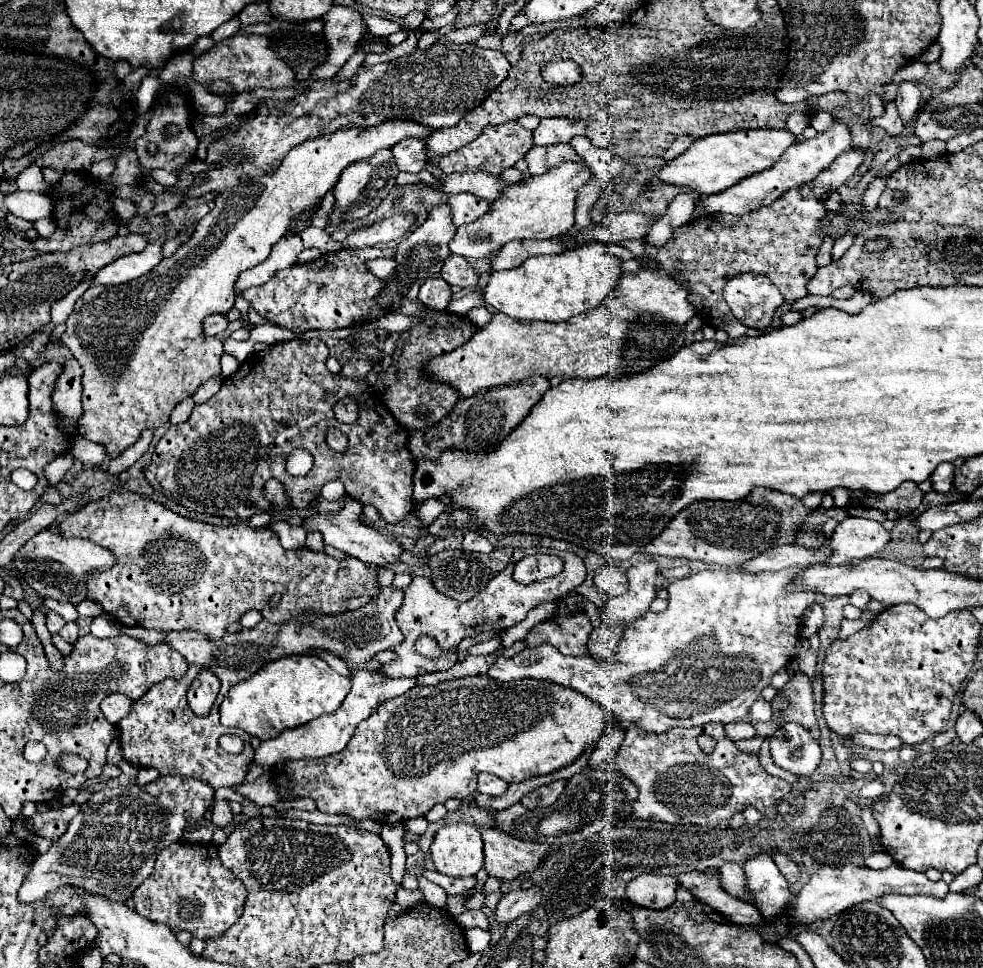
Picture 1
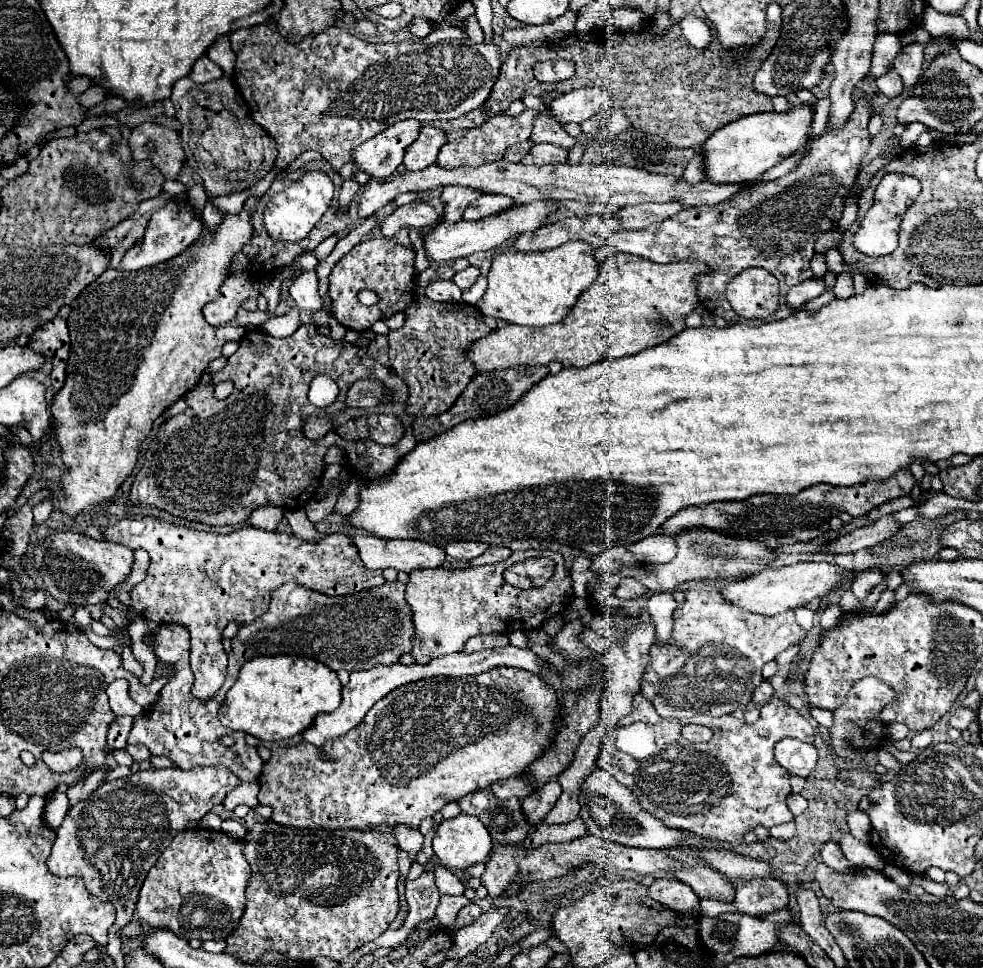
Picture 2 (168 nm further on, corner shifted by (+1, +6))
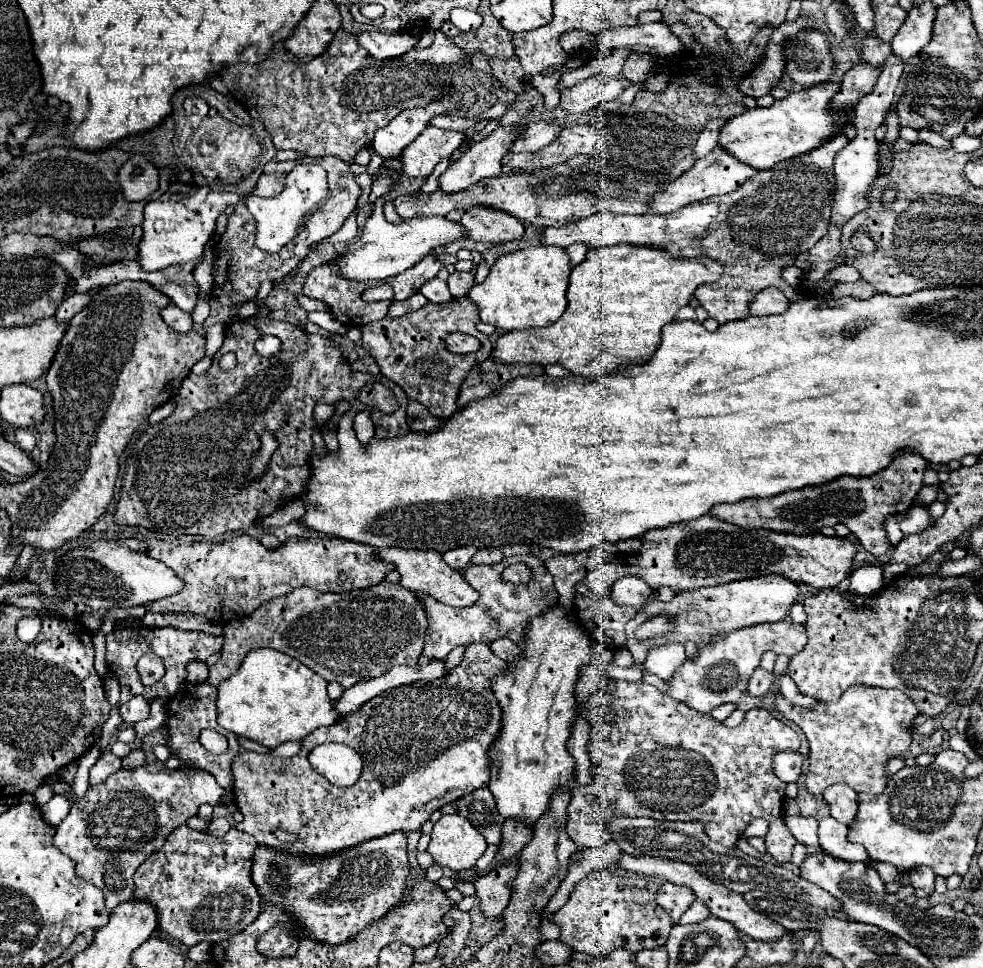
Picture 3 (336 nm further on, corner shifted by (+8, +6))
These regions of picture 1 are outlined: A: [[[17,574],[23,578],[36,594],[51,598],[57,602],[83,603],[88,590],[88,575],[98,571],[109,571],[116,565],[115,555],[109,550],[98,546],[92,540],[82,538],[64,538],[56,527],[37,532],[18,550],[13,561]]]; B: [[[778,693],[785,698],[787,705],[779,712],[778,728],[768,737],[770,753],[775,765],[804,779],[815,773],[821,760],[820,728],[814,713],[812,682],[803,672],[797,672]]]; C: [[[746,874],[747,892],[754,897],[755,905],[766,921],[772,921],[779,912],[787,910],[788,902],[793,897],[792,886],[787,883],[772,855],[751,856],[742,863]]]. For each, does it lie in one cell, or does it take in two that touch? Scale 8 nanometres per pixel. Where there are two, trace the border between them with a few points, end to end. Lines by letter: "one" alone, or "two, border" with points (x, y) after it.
A: one
B: two, border (780, 729), (786, 722), (795, 721), (804, 727), (817, 741)
C: one

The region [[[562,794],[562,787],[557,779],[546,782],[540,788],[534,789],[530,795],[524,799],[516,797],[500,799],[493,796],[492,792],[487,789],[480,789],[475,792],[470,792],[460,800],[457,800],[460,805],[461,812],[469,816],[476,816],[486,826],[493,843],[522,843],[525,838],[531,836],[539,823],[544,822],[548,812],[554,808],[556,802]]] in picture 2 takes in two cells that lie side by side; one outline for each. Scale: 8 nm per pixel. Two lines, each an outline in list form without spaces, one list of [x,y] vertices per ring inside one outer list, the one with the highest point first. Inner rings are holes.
[[[557,779],[546,782],[521,799],[524,815],[538,826],[539,823],[544,822],[546,815],[554,808],[561,794],[562,787]]]
[[[487,789],[470,792],[460,800],[461,812],[476,816],[486,826],[493,843],[522,843],[531,836],[537,825],[523,812],[521,799],[500,799]]]

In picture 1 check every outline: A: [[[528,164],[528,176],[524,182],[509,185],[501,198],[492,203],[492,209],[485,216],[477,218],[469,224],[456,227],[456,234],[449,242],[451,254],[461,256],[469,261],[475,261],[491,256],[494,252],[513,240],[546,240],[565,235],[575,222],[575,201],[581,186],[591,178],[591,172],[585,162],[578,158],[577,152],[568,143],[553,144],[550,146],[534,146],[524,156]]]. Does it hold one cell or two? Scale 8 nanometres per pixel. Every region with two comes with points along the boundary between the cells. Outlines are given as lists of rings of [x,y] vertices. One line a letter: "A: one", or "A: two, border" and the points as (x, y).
A: two, border (579, 158), (577, 161), (562, 161), (542, 174), (528, 175)

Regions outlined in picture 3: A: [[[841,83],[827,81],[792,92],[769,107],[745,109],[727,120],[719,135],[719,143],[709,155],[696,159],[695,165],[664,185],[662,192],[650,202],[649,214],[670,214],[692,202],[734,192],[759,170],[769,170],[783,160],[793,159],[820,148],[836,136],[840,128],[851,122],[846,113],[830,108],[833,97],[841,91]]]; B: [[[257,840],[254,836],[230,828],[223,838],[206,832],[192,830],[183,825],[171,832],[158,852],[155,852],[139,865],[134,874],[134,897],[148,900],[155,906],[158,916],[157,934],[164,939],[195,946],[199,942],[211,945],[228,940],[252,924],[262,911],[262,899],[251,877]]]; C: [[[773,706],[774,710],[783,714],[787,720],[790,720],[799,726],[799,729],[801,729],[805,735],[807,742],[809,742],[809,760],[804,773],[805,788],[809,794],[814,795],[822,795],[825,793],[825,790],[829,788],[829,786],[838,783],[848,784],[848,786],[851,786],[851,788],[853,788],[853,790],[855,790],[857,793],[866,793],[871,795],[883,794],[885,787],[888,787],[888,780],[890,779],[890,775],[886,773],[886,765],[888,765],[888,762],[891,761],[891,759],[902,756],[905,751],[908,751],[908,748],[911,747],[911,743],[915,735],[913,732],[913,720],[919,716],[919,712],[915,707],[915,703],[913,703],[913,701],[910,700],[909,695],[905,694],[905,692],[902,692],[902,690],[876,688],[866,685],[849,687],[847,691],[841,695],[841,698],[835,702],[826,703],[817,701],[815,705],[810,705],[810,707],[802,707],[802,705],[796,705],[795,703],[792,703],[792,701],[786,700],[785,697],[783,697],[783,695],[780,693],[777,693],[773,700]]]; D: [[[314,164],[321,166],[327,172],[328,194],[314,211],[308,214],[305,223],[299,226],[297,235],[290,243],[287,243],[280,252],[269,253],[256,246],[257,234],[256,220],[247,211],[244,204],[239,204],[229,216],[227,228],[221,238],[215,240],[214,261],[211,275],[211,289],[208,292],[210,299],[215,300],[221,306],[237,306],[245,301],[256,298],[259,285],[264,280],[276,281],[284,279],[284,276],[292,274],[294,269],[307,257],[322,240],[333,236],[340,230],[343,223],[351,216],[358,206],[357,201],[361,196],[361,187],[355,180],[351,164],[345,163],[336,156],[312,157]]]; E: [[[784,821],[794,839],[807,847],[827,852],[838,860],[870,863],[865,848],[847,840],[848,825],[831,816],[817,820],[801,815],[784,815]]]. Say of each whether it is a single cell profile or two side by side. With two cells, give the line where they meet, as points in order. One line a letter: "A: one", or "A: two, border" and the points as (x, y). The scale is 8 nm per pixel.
A: two, border (718, 145), (738, 159), (757, 170)
B: one
C: one
D: one
E: two, border (818, 820), (817, 838), (819, 848)

